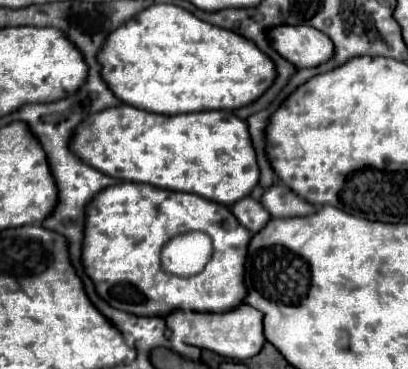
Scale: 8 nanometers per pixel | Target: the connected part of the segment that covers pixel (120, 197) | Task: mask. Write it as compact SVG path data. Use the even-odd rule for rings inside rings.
M118 182L102 190L102 194L94 196L86 206L86 226L84 226L84 242L82 242L82 264L88 278L94 282L94 288L100 298L118 310L136 316L166 316L168 312L182 308L194 312L226 312L234 306L242 304L246 296L244 288L244 262L246 262L246 246L250 242L250 232L242 228L230 208L206 200L202 196L188 192L176 192L154 188L150 184L134 184L134 182ZM190 230L206 232L212 238L212 258L206 268L192 278L178 278L174 274L166 274L160 262L160 248L172 236L186 234Z

